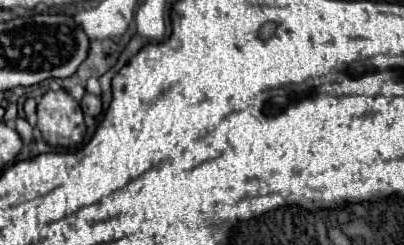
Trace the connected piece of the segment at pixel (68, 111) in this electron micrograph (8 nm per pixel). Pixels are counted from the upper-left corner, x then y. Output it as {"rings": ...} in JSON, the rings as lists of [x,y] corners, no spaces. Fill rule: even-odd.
{"rings":[[[64,90],[46,92],[38,104],[38,130],[50,146],[78,146],[86,134],[80,104]]]}

